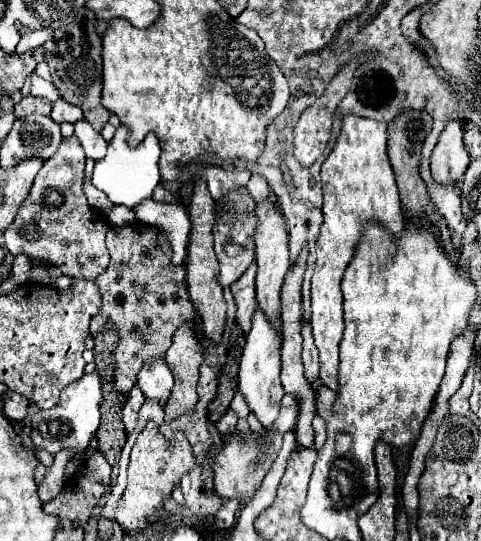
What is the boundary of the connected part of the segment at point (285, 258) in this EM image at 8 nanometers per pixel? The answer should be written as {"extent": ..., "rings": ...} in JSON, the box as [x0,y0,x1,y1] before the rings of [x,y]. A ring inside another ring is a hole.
{"extent":[255,197,291,331],"rings":[[[269,197],[261,203],[257,203],[255,209],[257,217],[257,229],[255,229],[255,261],[259,265],[257,271],[257,301],[261,309],[267,309],[267,317],[271,317],[271,323],[279,331],[279,293],[285,279],[285,273],[291,267],[289,261],[289,233],[287,233],[287,221],[279,207],[279,201],[275,197]]]}

